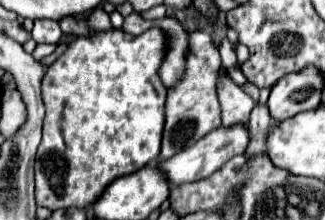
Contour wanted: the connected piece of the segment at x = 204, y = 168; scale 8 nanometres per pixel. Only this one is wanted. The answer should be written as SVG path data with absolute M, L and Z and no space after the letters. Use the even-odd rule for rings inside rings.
M236 124L232 126L220 126L218 130L212 130L210 134L206 134L206 138L202 138L198 144L190 146L188 150L178 152L174 158L160 162L162 170L166 172L166 178L172 186L176 184L184 184L184 182L194 182L200 178L208 178L212 172L216 172L218 168L222 168L230 158L246 154L250 146L250 130L246 124Z

